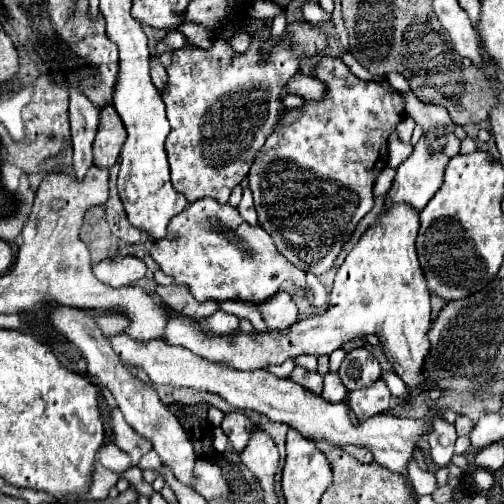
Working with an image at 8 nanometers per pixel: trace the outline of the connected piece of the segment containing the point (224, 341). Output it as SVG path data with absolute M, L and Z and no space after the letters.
M392 204L392 206L384 208L384 212L378 216L378 220L376 220L372 226L366 228L366 232L360 236L360 240L354 244L354 248L352 248L350 254L346 256L344 264L338 268L338 274L336 274L336 280L334 280L334 288L332 288L332 292L330 292L330 304L328 304L328 308L326 308L322 314L310 314L310 316L306 316L306 318L294 322L286 332L284 332L284 330L268 330L268 332L258 332L258 330L254 330L254 332L234 330L232 334L224 334L224 336L220 336L220 334L210 334L210 332L202 326L202 320L192 320L192 318L188 318L188 316L180 316L178 312L172 312L172 308L166 306L166 328L164 328L162 340L164 340L168 346L182 346L182 348L188 348L188 350L196 352L198 356L202 356L202 358L206 358L206 360L212 360L214 364L228 364L230 368L254 370L254 368L268 368L268 366L272 366L272 364L282 364L284 360L288 360L288 358L298 358L298 356L302 356L302 354L312 354L312 356L332 354L336 348L342 348L346 342L350 342L350 340L354 340L354 338L364 338L364 336L368 336L368 334L376 334L376 336L380 338L380 346L382 346L382 350L384 350L388 362L394 366L394 372L406 382L406 386L408 386L410 390L412 390L412 388L420 388L420 384L424 384L424 380L420 378L420 368L422 368L424 358L426 358L428 348L430 348L430 346L428 346L430 342L428 342L428 338L426 338L426 332L428 332L428 328L430 328L430 324L432 324L432 318L430 318L430 294L428 294L426 278L424 278L424 274L422 274L422 270L420 270L418 258L416 258L416 246L414 246L414 244L416 244L416 234L418 234L418 228L420 228L420 222L418 222L418 220L420 220L420 212L418 212L416 208L412 208L410 204Z

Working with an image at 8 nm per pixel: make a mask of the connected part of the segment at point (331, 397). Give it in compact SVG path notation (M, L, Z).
M336 372L324 374L324 388L322 388L322 398L328 402L340 402L346 396L346 388Z

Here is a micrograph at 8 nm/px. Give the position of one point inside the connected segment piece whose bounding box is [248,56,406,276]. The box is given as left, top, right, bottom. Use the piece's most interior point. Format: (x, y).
(312, 181)

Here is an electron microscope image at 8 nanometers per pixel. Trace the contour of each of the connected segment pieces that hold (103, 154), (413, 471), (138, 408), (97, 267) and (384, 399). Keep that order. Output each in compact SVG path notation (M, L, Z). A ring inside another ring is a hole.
M104 106L100 112L100 126L94 140L94 166L110 170L118 162L120 148L124 146L126 130L114 108Z
M410 460L408 464L408 478L416 490L418 496L422 494L432 494L436 490L436 478L434 474L426 472L426 470L420 470L420 466L416 464L416 460Z
M52 302L52 306L54 306L54 310L50 314L52 324L56 324L56 330L60 334L64 334L72 344L76 344L80 348L82 356L88 362L88 374L98 384L102 384L104 388L108 388L112 392L112 396L116 398L118 408L122 410L122 414L126 418L126 422L140 436L144 436L148 442L152 442L152 446L158 452L162 464L176 476L176 480L182 482L182 484L186 484L186 486L194 486L196 484L196 474L194 474L196 454L194 454L192 442L186 436L184 428L180 426L178 418L160 402L158 392L150 384L146 384L140 378L132 376L132 372L128 370L128 366L120 362L120 358L112 350L110 342L102 336L100 328L94 324L92 318L88 318L86 314L82 314L76 308L70 308L70 306L62 306L62 304L56 304L56 302Z
M116 256L92 264L92 272L100 282L112 288L132 286L136 280L140 280L146 274L146 264L134 256Z
M378 380L366 390L362 388L362 390L348 392L348 404L356 412L356 416L360 420L364 420L368 416L388 412L388 408L390 408L390 392L388 392L386 384L382 380Z

